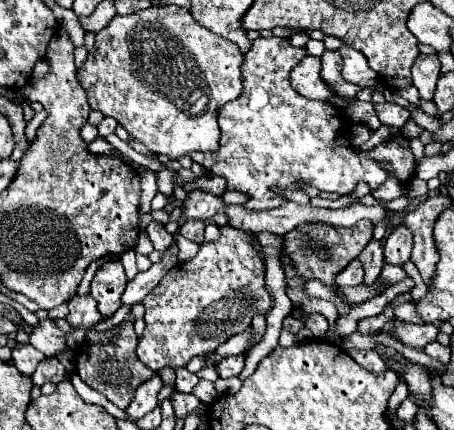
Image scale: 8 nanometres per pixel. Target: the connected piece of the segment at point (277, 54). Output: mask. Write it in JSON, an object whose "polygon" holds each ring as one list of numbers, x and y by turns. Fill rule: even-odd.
{"polygon":[[257,38,241,66,243,92,219,110,219,150,215,154,189,154,207,172,225,176,227,190,249,194,251,200,243,204,249,210,269,210,287,202,273,192,275,186,301,188,301,184,311,184,319,190,347,194,357,182,379,188,389,176,381,168,383,162,391,164,391,174,399,180,409,180,415,172,411,150,399,146,395,140,385,140,369,152,335,146,335,138,347,122,345,114,331,102,303,98,289,84,289,72,303,56,307,56,305,48,293,48,287,38]]}

